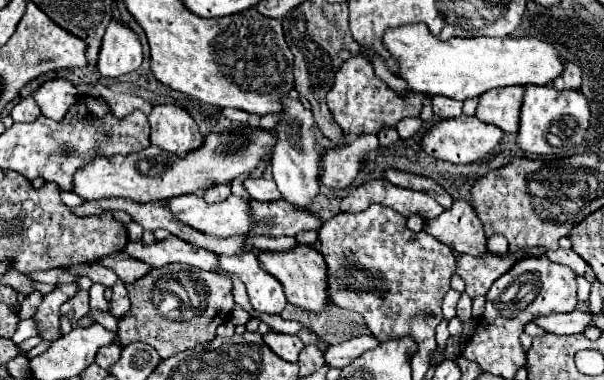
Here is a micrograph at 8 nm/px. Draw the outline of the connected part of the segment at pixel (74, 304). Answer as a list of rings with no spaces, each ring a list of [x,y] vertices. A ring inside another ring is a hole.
[[[85,290],[78,291],[75,297],[61,305],[62,315],[67,314],[67,311],[73,312],[73,317],[71,319],[72,323],[78,321],[83,316],[85,316],[89,310],[89,293]]]

